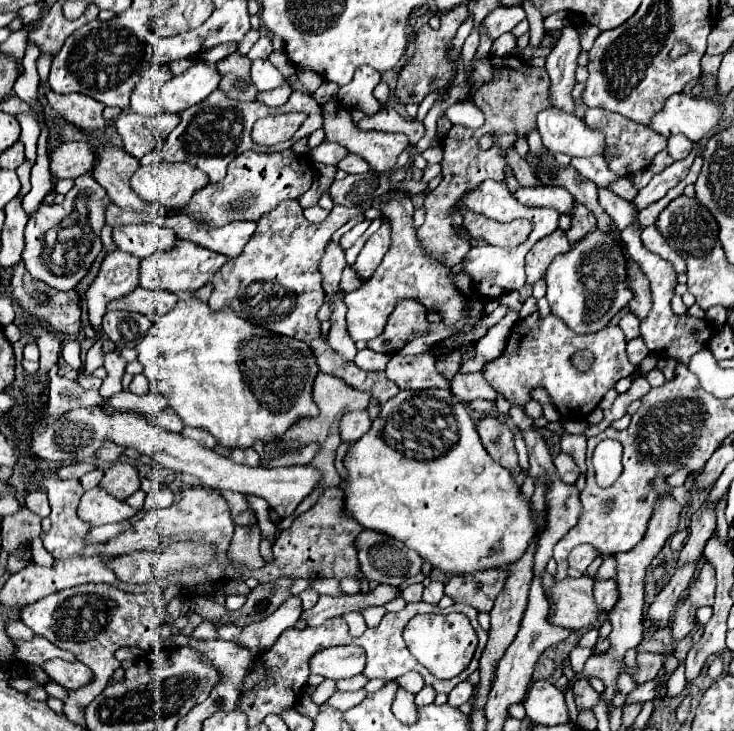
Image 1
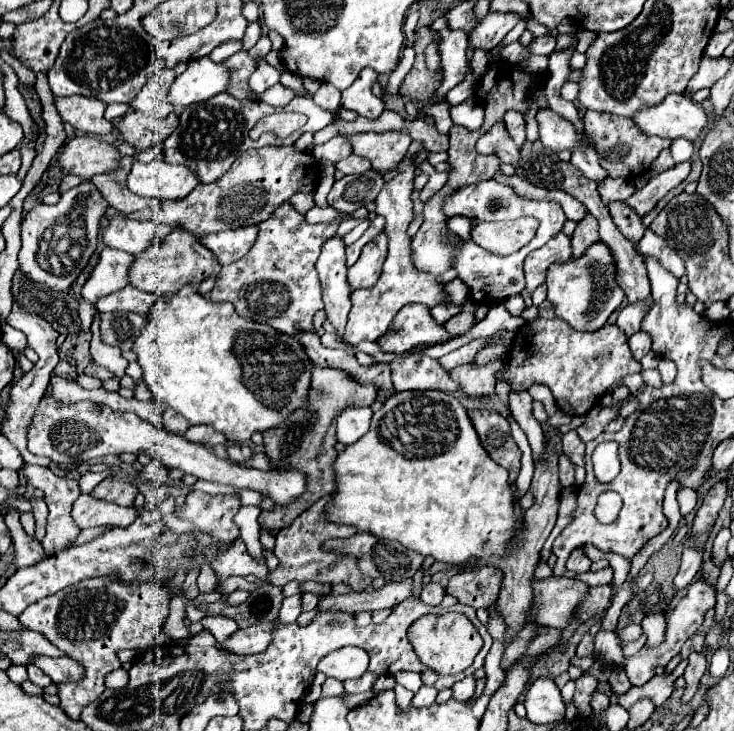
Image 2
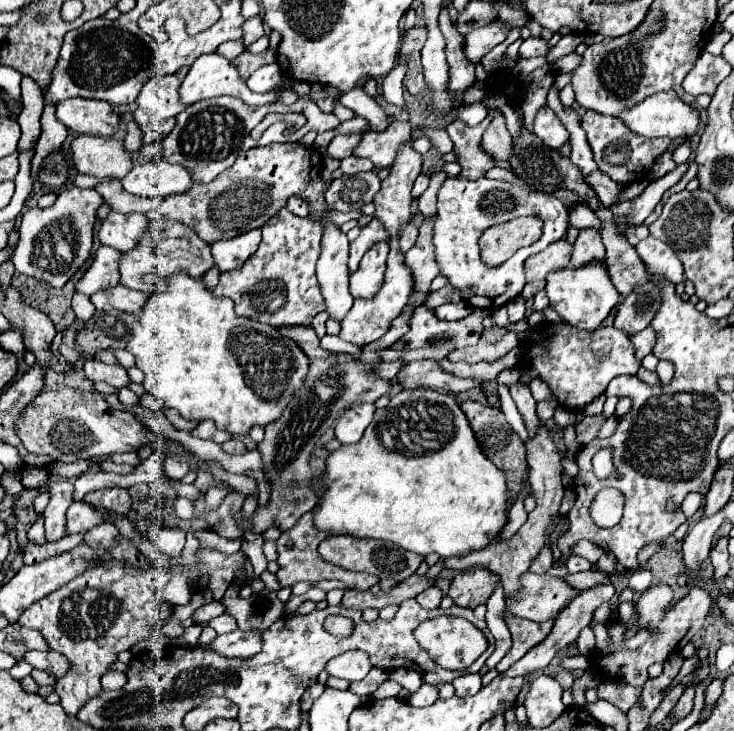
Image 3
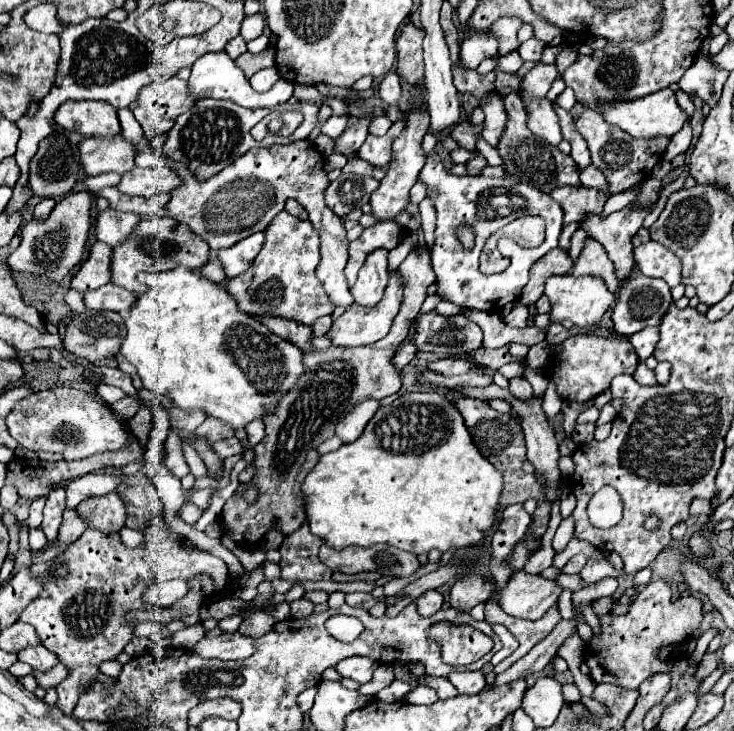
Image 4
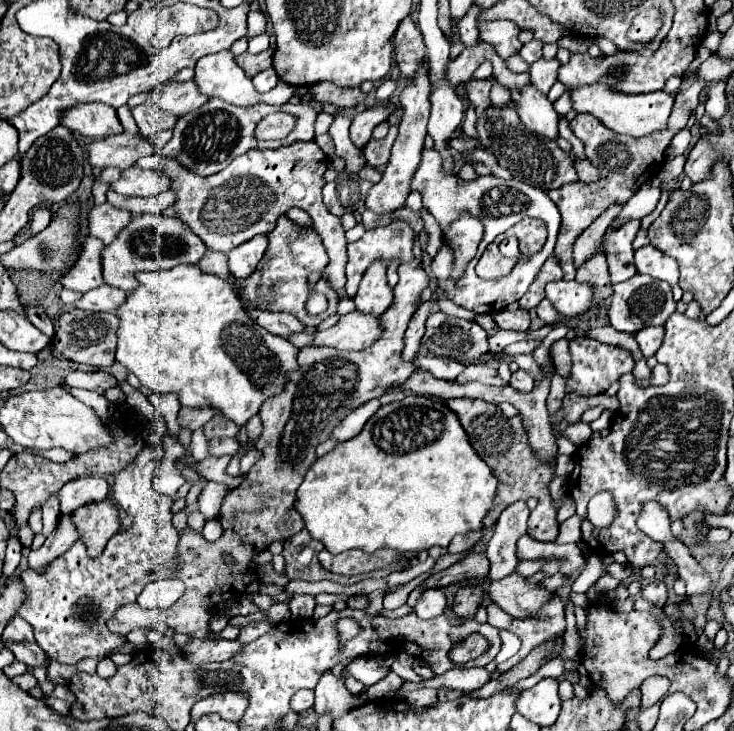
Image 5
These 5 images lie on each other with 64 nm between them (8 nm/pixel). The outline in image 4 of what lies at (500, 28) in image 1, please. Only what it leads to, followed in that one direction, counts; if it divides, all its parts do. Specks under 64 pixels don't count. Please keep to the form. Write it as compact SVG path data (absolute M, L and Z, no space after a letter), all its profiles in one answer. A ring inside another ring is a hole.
M474 32L468 40L462 42L460 48L460 66L466 70L476 70L484 58L500 58L498 56L498 40L490 32Z

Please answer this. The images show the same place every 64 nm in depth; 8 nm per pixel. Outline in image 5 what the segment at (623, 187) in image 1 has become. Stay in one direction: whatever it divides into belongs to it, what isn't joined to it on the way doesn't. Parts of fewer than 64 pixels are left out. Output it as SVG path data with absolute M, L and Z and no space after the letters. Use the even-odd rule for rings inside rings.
M574 158L574 168L578 172L578 180L580 182L596 182L598 180L598 170L588 160Z

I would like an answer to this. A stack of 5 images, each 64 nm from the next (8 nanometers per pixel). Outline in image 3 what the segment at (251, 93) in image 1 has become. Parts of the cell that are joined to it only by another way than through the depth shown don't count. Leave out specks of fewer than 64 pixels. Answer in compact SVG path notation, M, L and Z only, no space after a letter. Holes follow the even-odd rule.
M270 48L264 54L250 54L248 50L244 50L236 60L232 60L232 64L238 68L240 76L244 76L244 80L248 80L252 76L252 72L256 72L260 66L266 66L272 62L276 62L276 52L272 52Z

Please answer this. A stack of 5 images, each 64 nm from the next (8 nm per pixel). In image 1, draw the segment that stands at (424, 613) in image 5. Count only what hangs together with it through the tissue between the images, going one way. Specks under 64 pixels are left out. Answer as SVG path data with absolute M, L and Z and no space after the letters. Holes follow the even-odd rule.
M428 582L424 588L422 600L428 604L438 604L442 596L444 596L444 584L442 582Z

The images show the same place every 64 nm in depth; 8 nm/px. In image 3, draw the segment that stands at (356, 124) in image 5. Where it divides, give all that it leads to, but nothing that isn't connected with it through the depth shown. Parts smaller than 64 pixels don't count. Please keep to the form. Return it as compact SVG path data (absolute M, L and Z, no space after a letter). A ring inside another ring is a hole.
M354 132L354 134L338 134L334 136L334 140L330 142L330 146L326 148L324 156L332 156L332 158L346 158L346 156L352 156L356 144L360 142L360 136L362 132Z

